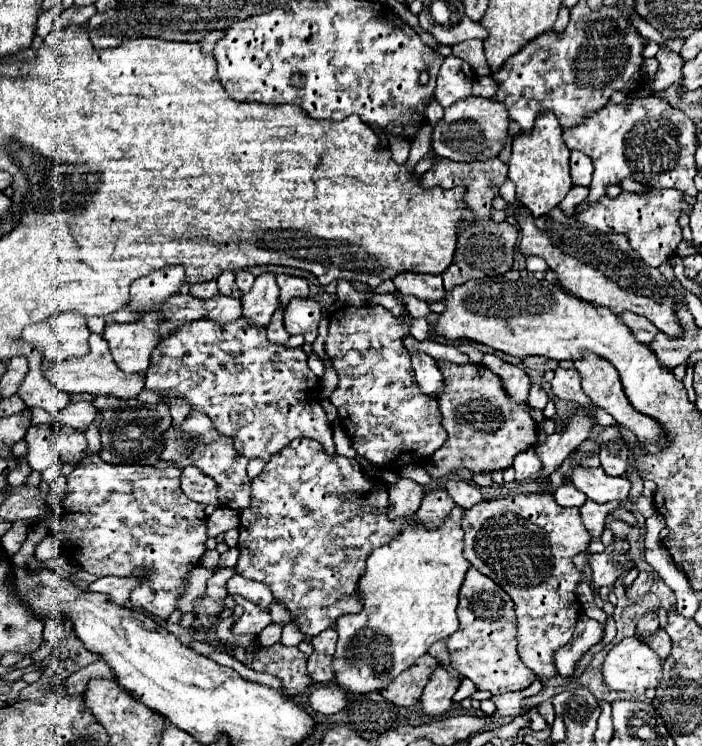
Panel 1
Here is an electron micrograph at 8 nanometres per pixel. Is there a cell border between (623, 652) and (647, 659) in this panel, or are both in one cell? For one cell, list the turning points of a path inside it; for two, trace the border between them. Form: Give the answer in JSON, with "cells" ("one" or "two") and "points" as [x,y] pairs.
{"cells":"one","points":[[635,655]]}

